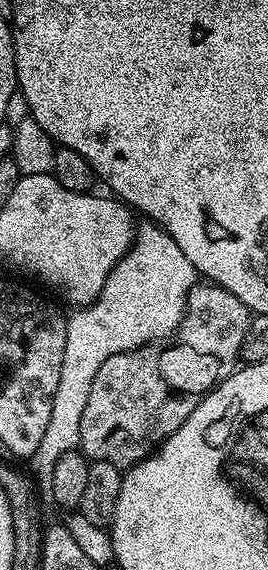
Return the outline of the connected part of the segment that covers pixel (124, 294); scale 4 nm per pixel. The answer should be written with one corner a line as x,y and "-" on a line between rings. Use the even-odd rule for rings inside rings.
146,220
137,227
134,243
130,250
112,268
100,296
89,306
73,311
66,319
66,343
64,344
64,364
60,364
60,384
56,384
56,396
52,400
52,416
48,420
48,432
44,432
44,440
40,448
36,448
32,465
38,469
42,480
49,479
50,473
56,468
56,460
68,451
78,446
78,433
80,432
80,416
84,416
84,404
90,391
92,380
96,372
100,372
100,364
108,360
108,356
116,356
120,352
135,350
137,346
146,346
173,335
178,325
182,323
184,304
188,300
188,292
196,284
196,271
190,265
188,256
176,248
176,240
168,236

